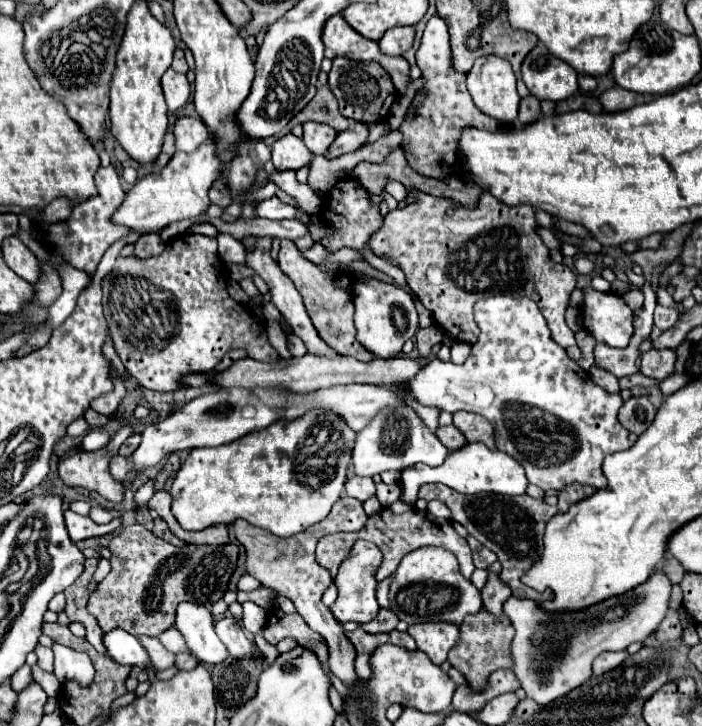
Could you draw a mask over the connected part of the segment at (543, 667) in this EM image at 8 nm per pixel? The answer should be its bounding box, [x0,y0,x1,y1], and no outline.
[505,570,671,704]

